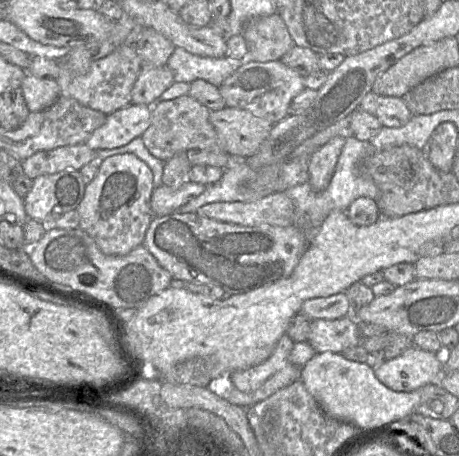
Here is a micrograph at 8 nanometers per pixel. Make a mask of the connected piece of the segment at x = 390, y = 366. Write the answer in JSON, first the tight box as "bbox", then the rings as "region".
{"bbox":[373,346,442,392],"region":[[[411,346],[396,358],[373,368],[377,379],[396,392],[412,392],[442,376],[437,354]]]}

